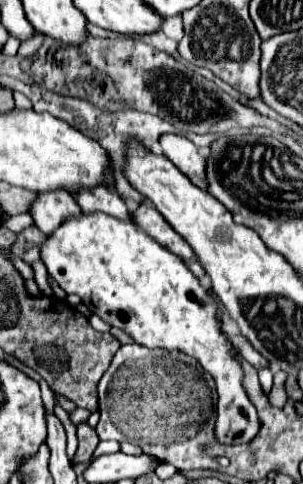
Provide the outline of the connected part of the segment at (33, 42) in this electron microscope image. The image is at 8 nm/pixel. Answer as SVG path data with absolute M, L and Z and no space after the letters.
M36 32L36 34L34 34L34 36L30 40L21 43L17 54L23 58L33 56L44 41L45 36L41 35L43 34Z

